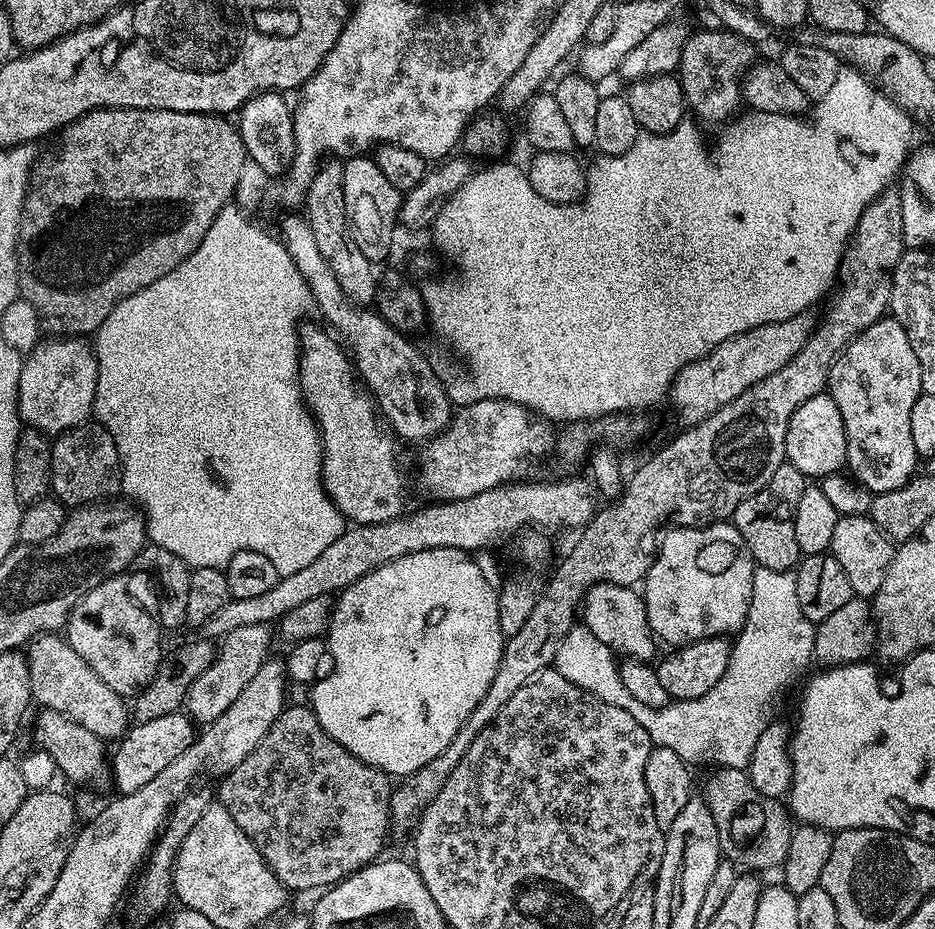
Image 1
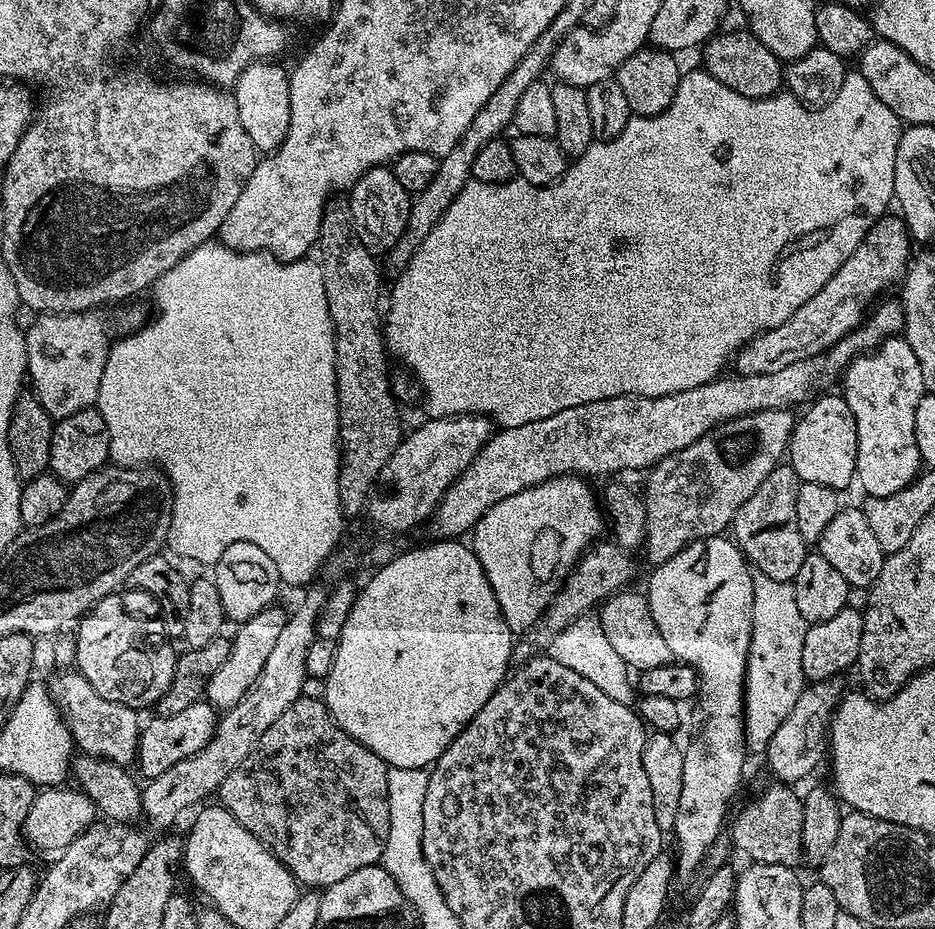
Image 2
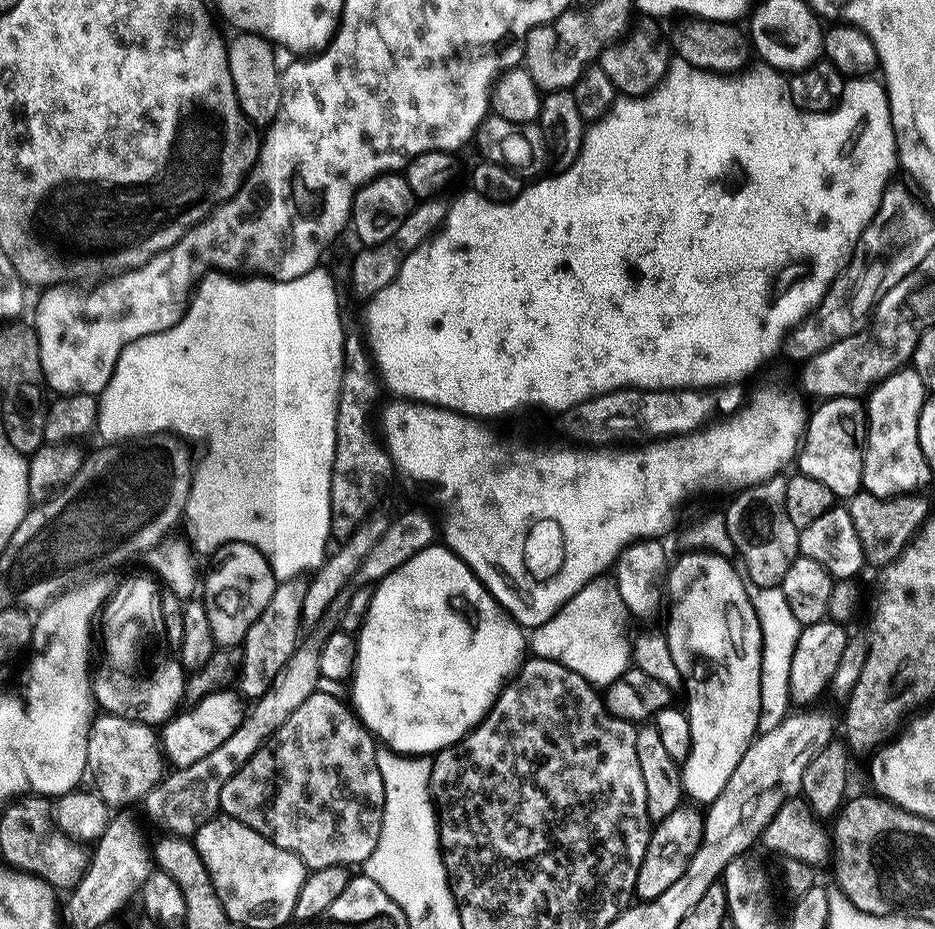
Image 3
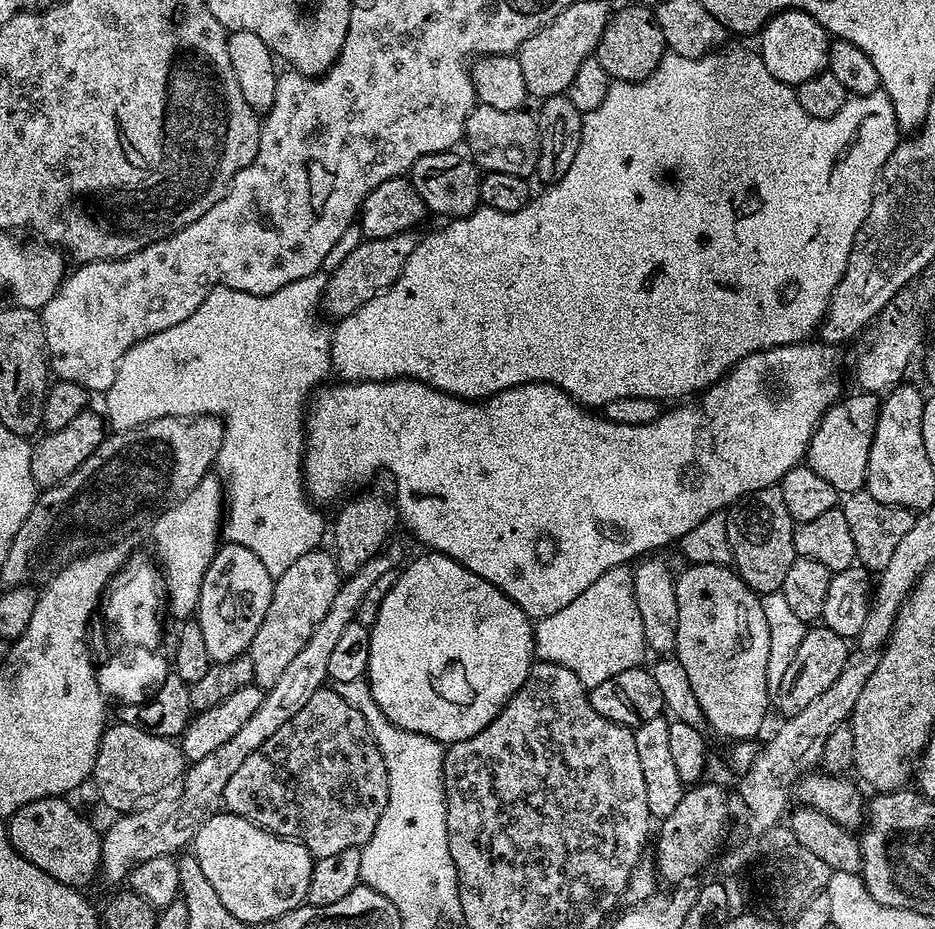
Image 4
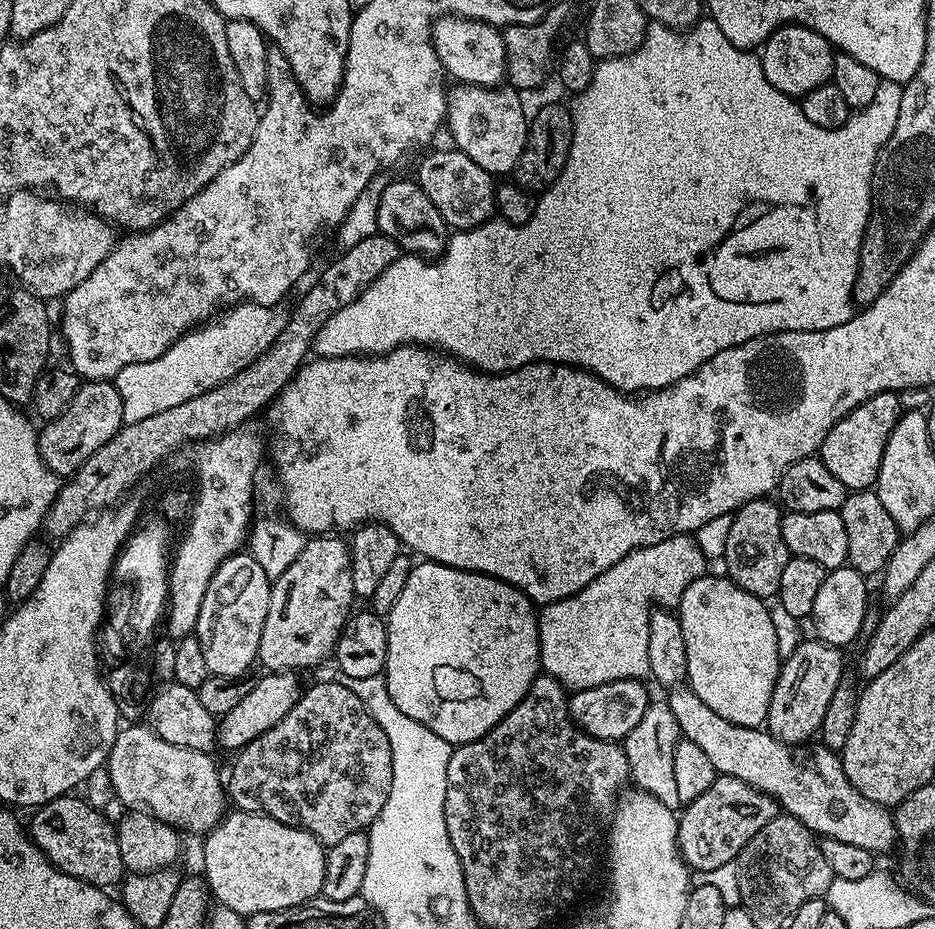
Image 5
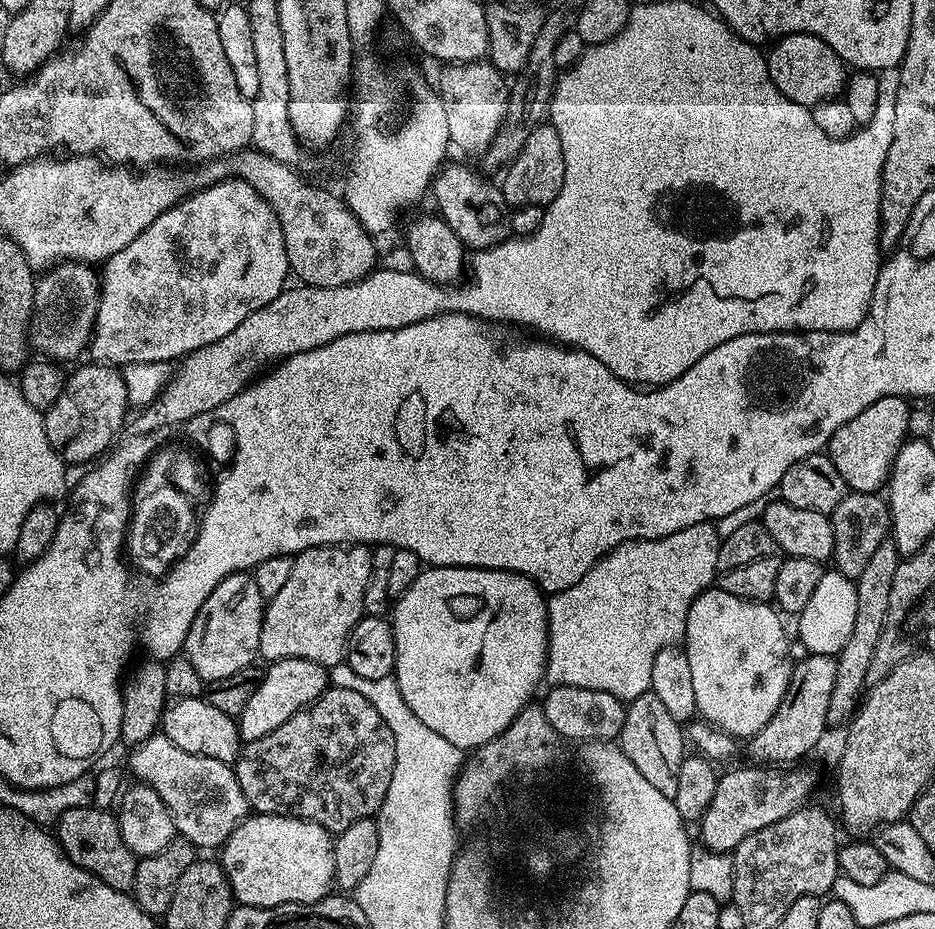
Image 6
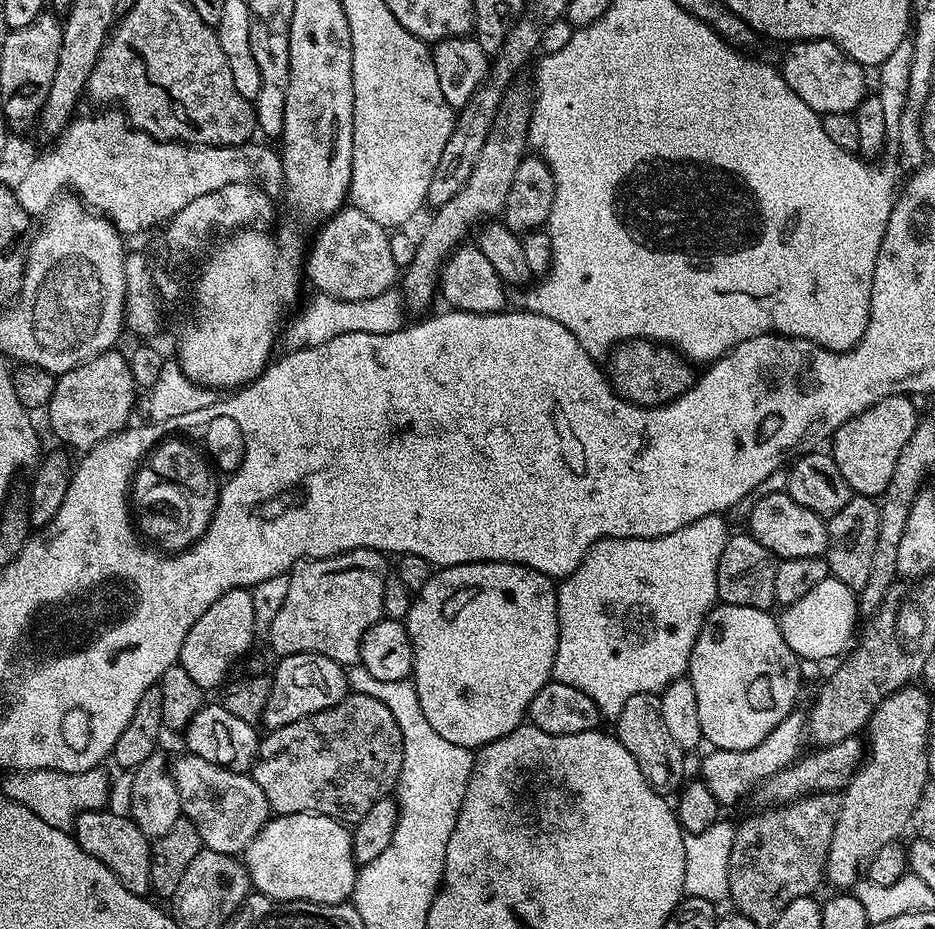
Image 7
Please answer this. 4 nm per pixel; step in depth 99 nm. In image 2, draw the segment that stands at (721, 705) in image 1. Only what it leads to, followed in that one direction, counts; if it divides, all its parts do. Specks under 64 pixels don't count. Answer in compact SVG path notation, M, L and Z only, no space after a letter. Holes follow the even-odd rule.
M750 567L752 579L752 637L750 638L750 650L748 651L748 669L744 679L744 742L749 753L767 753L770 738L774 738L774 732L778 726L782 726L786 716L798 702L798 694L806 687L804 671L802 670L802 644L806 642L806 634L810 625L802 618L798 610L798 598L794 598L794 590L789 582L777 582L775 578L769 578L762 574L762 570Z

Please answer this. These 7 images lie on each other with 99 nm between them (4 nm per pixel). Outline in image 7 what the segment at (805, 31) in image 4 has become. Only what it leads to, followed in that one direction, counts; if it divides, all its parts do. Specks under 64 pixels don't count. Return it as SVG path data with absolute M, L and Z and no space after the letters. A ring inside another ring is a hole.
M802 40L791 45L784 56L784 81L817 114L855 113L869 91L866 69L850 58L832 40ZM868 88L868 89L867 89Z

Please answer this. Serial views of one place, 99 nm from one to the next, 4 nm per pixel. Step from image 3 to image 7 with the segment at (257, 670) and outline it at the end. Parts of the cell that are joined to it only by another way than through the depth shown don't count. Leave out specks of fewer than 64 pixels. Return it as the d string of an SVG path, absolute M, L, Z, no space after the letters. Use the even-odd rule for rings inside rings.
M355 548L325 560L301 560L287 573L290 590L286 602L266 630L277 657L317 652L334 662L351 666L360 662L360 640L385 615L383 590L390 573L385 553Z

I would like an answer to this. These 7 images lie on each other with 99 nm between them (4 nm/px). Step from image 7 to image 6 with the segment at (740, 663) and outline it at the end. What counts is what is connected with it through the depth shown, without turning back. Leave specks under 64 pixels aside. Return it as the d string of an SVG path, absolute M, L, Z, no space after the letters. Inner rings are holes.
M715 586L706 589L690 606L686 614L686 630L682 647L690 662L694 681L694 702L697 713L709 724L737 738L751 738L774 718L782 698L788 693L794 655L788 645L781 613L771 603L738 598Z

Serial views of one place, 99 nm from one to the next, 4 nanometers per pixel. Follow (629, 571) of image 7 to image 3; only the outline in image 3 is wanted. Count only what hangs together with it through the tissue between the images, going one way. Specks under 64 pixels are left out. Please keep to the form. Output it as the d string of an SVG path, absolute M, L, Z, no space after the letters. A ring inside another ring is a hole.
M594 579L582 586L550 622L531 629L531 655L558 662L594 686L613 684L630 666L630 640L627 635L624 637L624 616L626 609L615 579Z

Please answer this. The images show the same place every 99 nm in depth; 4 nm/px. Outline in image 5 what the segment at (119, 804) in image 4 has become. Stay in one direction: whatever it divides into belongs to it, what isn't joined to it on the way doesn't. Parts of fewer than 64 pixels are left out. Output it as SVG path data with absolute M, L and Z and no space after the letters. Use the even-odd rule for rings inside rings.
M124 726L117 731L116 741L114 746L110 750L106 761L106 773L108 772L108 780L112 783L112 788L116 791L116 796L124 804L132 804L128 806L139 806L141 809L147 810L152 813L153 816L157 816L159 820L163 820L165 824L171 824L173 828L177 830L183 830L188 832L200 832L199 834L207 834L224 819L226 815L226 784L222 779L222 772L216 769L216 764L211 759L213 758L209 753L199 752L198 750L190 750L186 746L174 746L171 742L162 742L162 738L158 738L158 734L154 734L151 728L147 726Z

